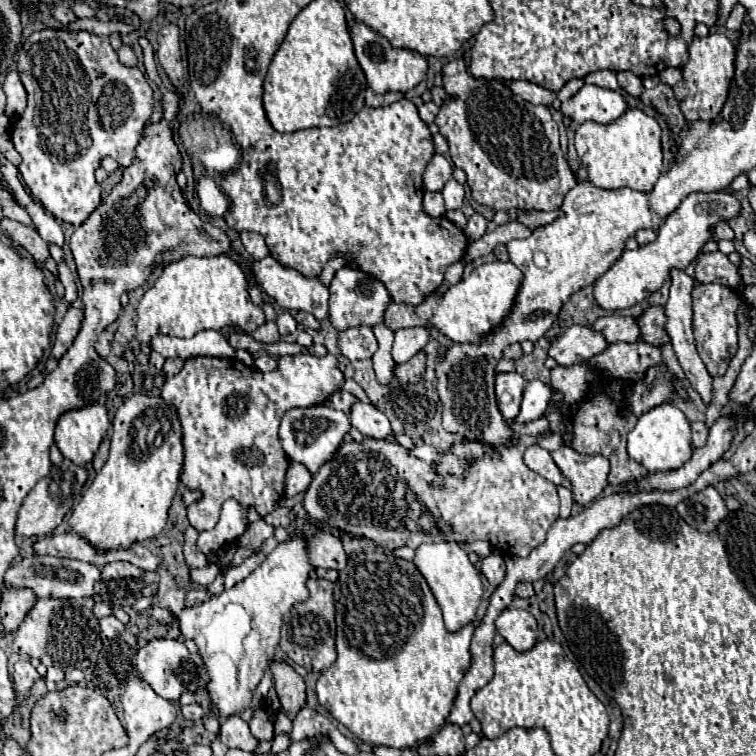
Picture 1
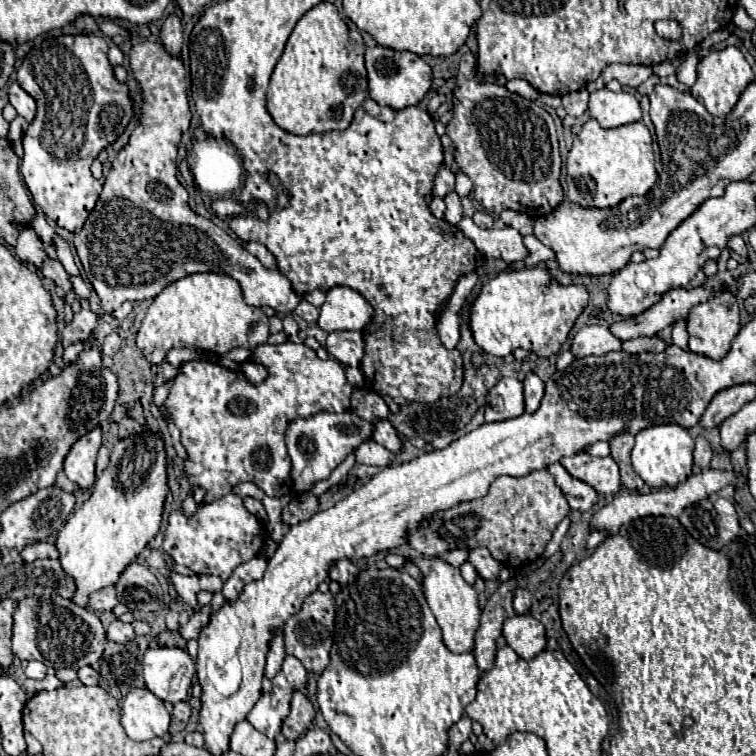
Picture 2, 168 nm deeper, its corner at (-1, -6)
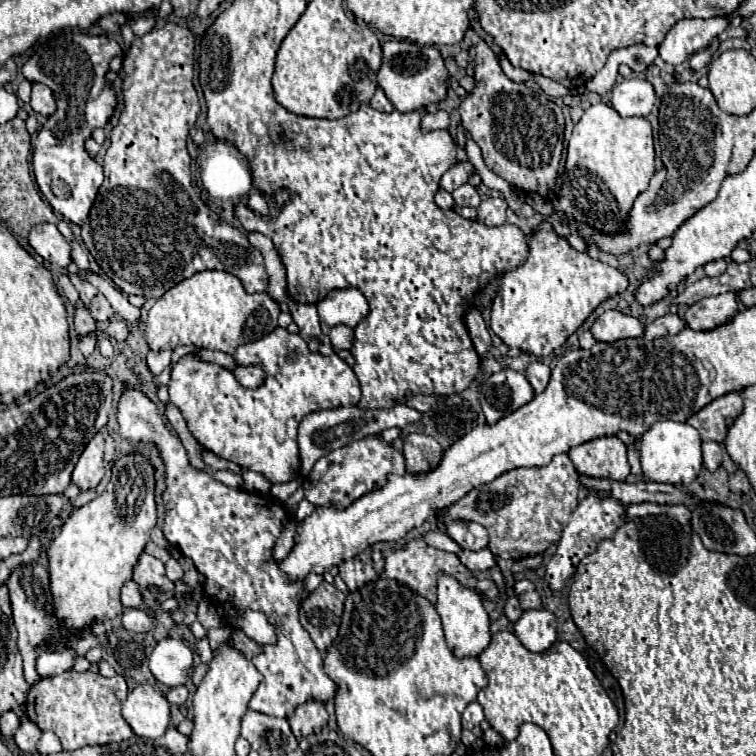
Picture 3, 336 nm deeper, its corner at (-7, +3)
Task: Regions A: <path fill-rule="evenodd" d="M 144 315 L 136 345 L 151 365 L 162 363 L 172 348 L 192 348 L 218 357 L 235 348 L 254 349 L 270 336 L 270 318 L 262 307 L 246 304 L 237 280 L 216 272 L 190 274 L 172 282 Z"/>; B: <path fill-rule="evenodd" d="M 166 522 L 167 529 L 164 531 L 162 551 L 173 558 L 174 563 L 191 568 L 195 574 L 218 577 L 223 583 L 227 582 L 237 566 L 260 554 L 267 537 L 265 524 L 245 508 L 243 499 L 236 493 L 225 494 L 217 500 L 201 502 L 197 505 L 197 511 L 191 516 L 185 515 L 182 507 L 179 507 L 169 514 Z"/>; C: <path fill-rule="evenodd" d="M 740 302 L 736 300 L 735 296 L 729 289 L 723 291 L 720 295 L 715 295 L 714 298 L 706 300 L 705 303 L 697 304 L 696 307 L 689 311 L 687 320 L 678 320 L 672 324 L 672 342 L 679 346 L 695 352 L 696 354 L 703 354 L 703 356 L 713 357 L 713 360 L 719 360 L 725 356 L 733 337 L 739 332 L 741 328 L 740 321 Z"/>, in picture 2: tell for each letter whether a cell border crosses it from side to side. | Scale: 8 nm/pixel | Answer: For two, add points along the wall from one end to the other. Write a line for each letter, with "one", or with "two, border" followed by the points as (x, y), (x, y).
A: one
B: one
C: two, border (687, 320), (688, 334), (688, 348)

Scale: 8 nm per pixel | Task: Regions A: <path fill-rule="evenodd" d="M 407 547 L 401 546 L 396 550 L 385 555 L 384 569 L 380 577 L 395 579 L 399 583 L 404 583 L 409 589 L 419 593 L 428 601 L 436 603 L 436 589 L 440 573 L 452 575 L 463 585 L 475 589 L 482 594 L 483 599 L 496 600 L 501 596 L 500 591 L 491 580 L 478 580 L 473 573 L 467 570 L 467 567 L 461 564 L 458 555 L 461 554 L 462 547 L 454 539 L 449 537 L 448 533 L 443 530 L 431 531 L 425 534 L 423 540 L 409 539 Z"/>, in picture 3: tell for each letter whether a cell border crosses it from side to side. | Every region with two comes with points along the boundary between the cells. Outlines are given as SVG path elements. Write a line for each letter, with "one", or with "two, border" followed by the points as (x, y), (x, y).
A: two, border (423, 540), (434, 548), (452, 552), (457, 556)

